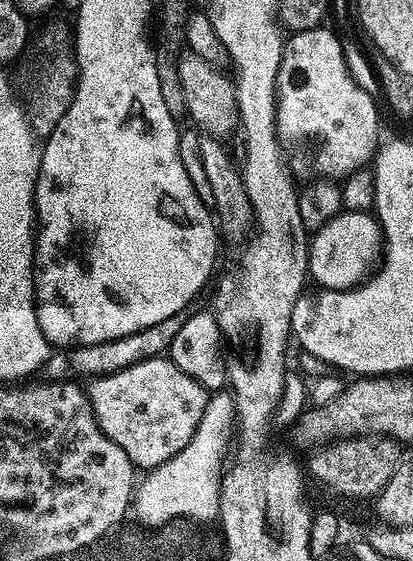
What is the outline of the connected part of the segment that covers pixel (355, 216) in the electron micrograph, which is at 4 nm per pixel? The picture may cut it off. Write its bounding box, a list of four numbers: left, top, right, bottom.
[308,211,383,289]

